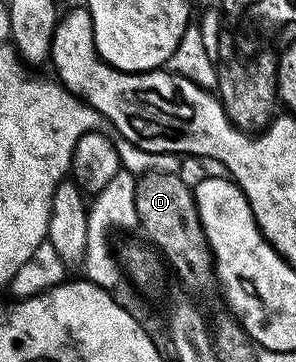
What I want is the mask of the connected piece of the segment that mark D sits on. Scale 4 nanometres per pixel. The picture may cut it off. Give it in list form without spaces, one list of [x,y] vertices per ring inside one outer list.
[[[151,171],[136,179],[135,197],[138,227],[143,228],[148,236],[146,239],[162,253],[166,263],[168,260],[175,267],[184,286],[191,292],[216,291],[215,260],[211,257],[211,247],[207,245],[192,188],[181,182],[178,172]]]

